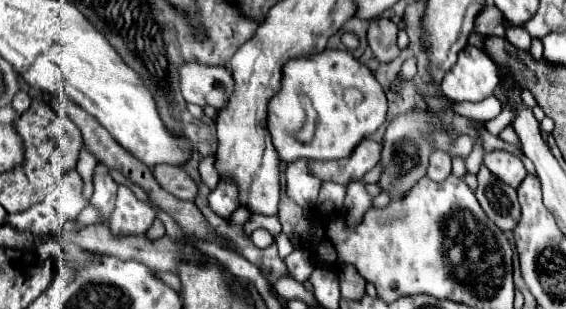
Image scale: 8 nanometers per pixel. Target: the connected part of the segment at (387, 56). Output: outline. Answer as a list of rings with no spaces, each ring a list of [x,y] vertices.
[[[375,19],[367,31],[367,43],[381,63],[389,63],[399,55],[397,25],[391,19]]]

